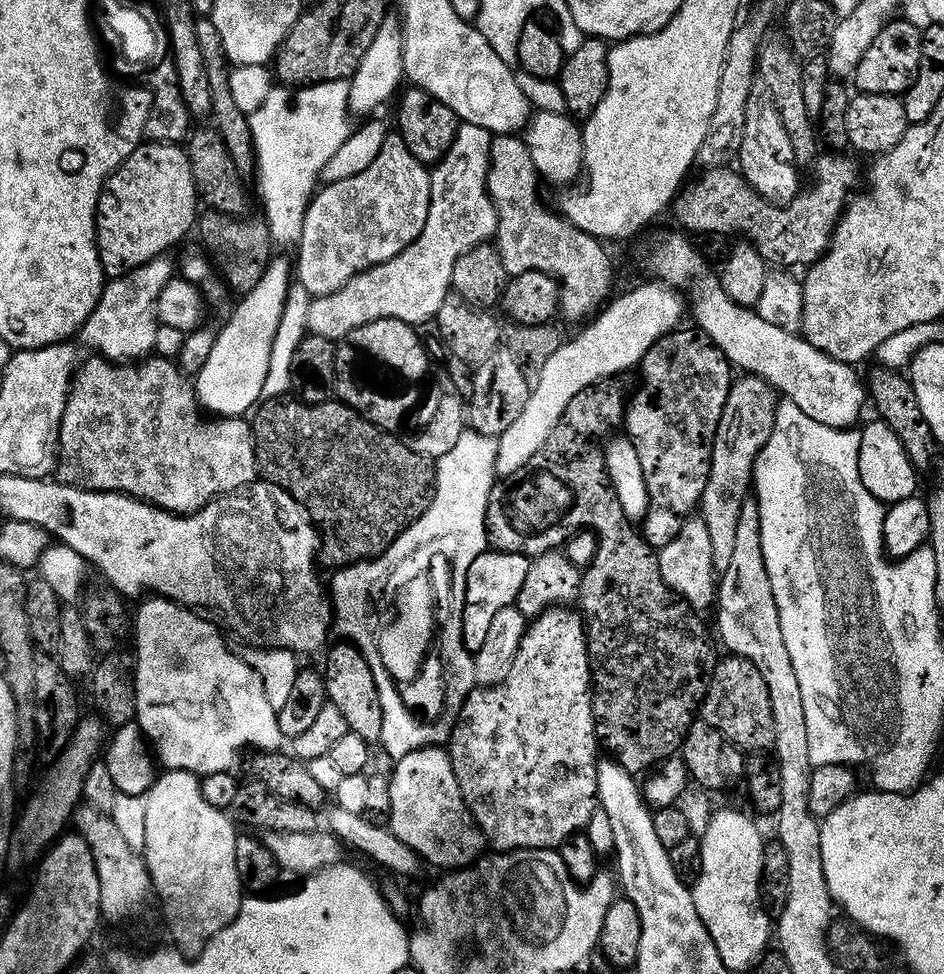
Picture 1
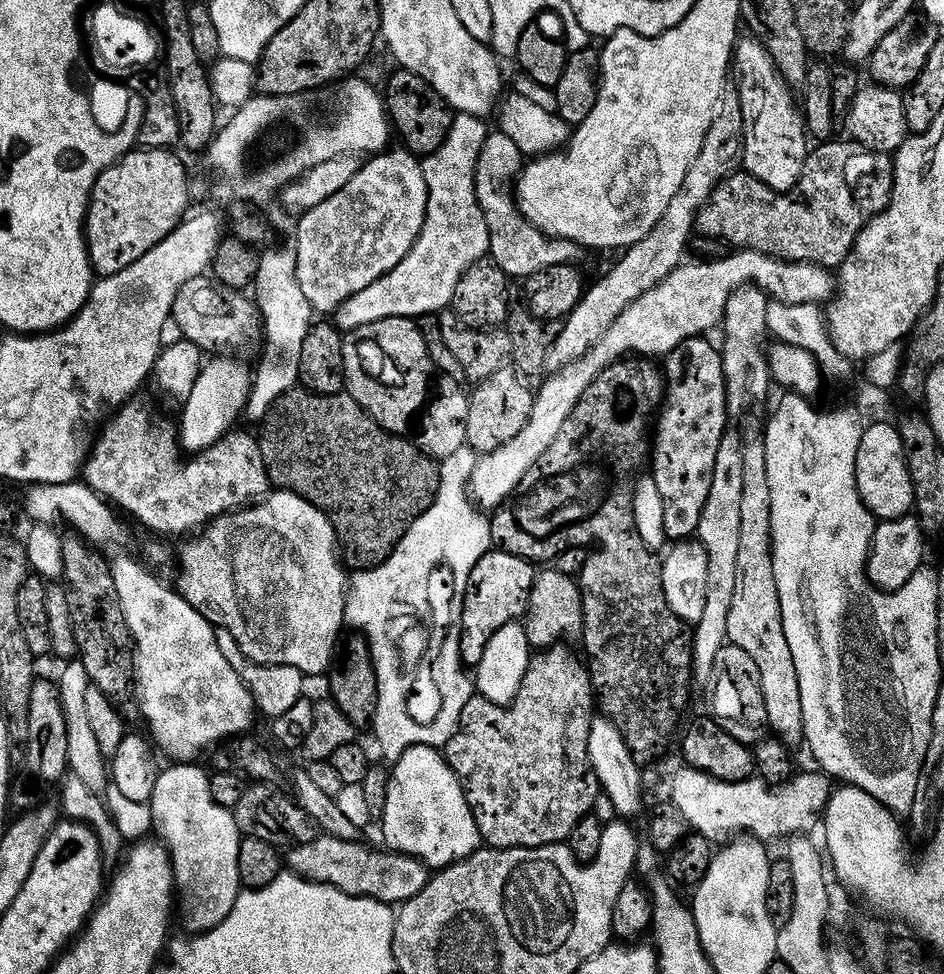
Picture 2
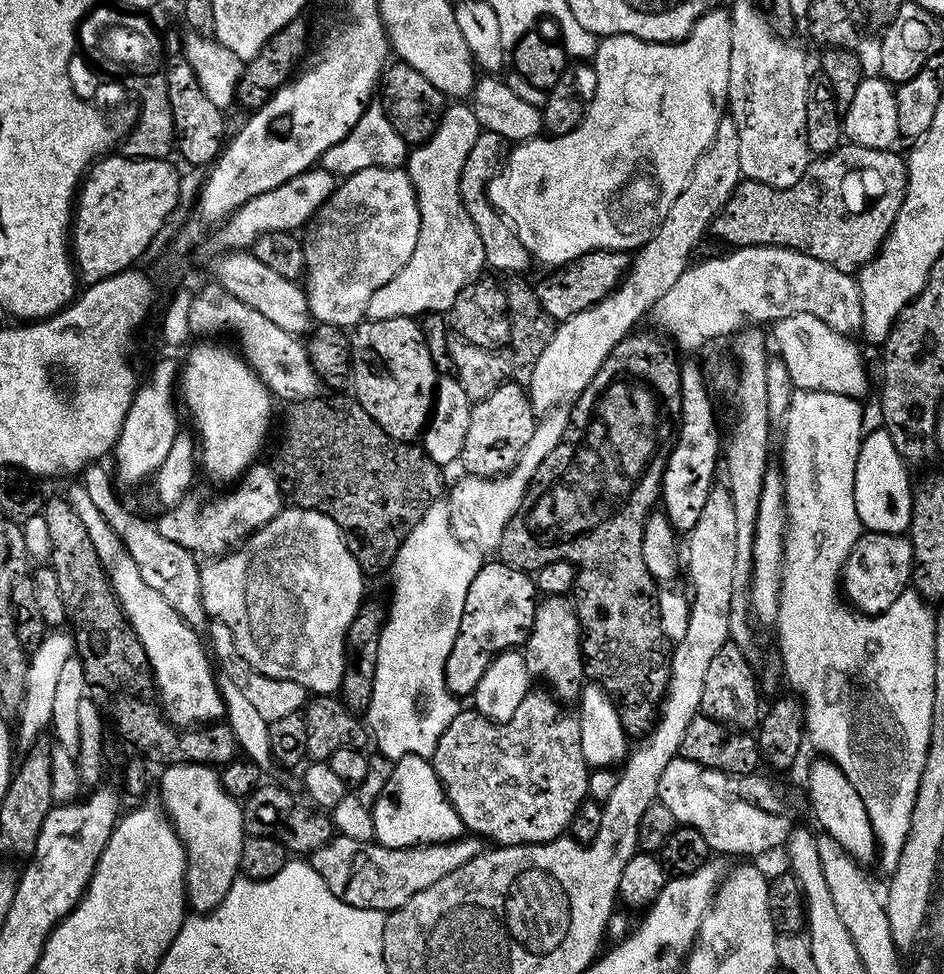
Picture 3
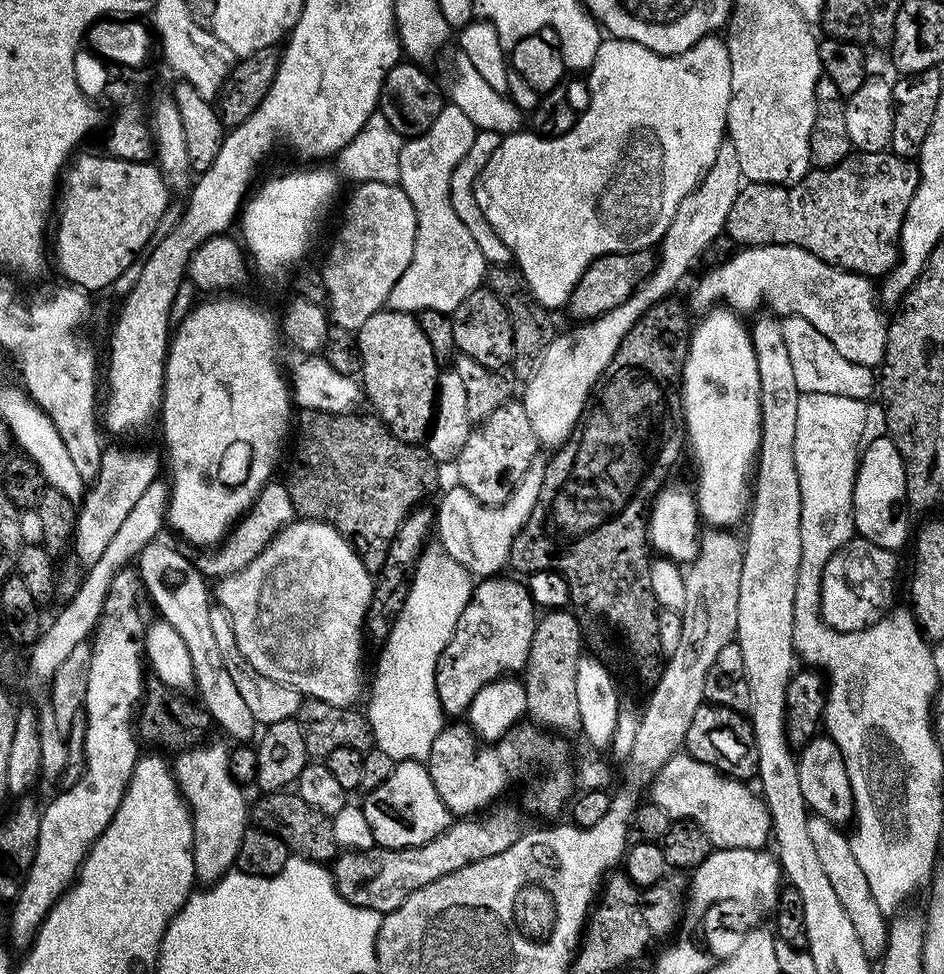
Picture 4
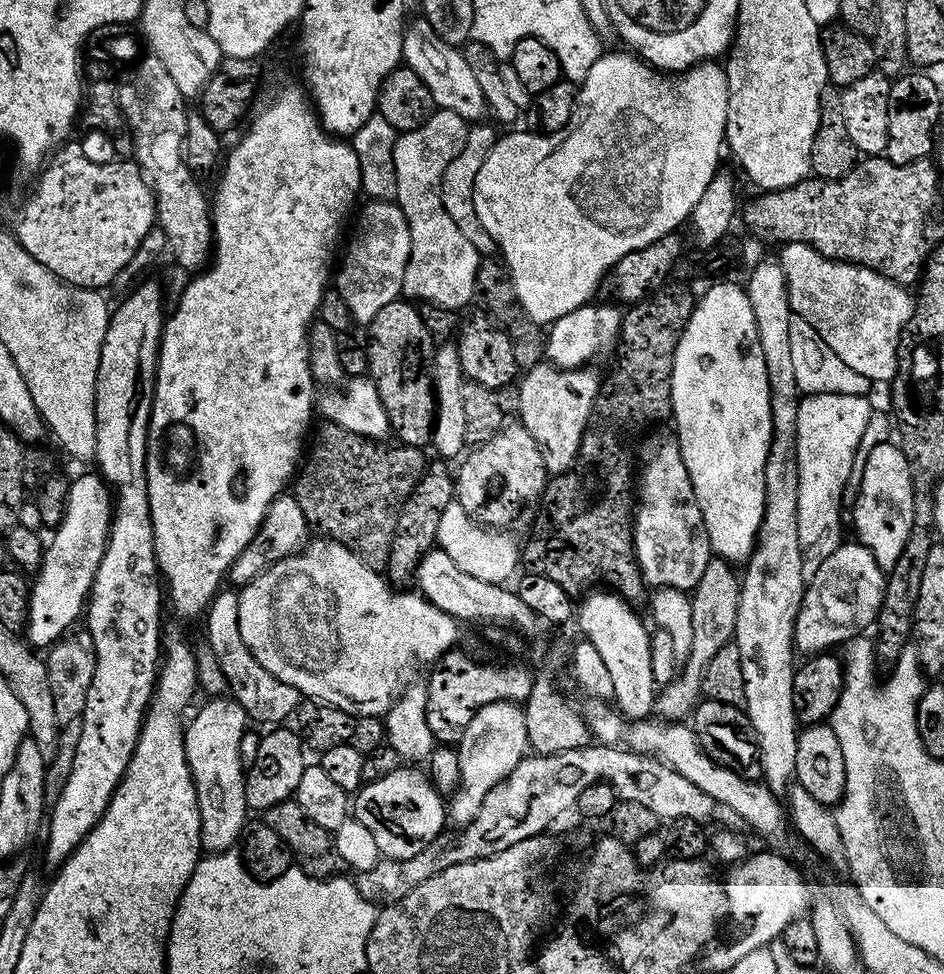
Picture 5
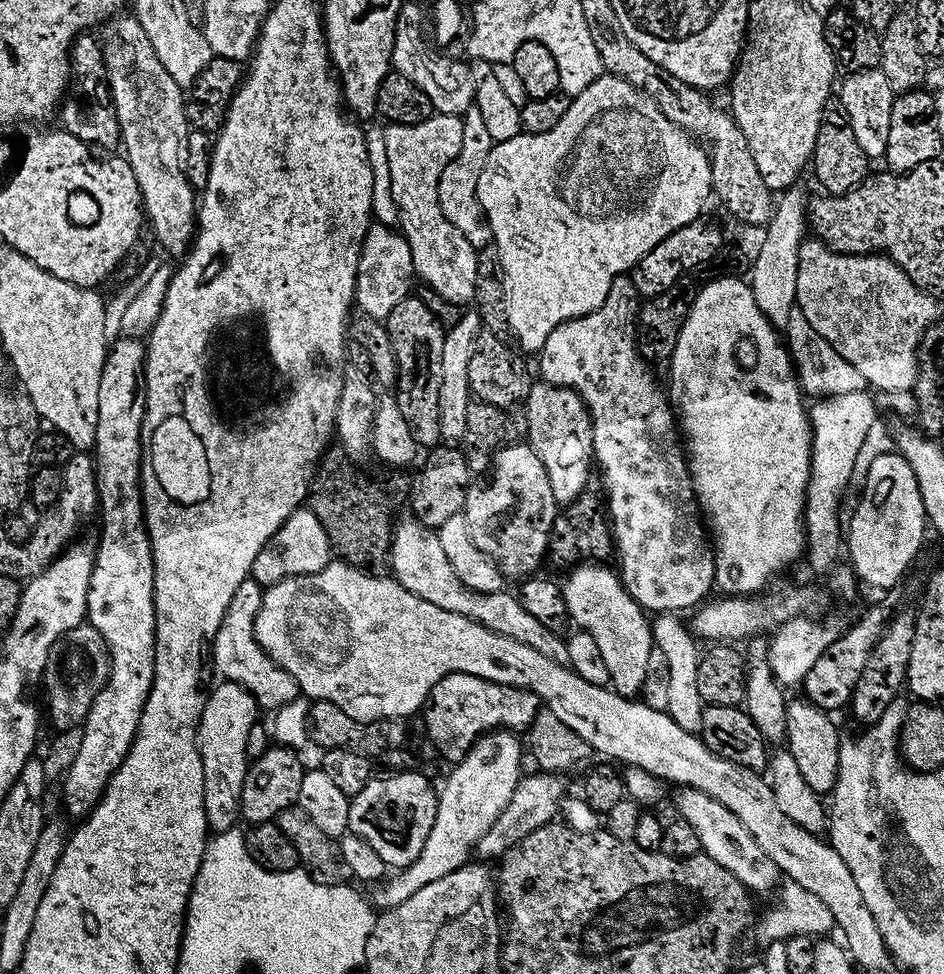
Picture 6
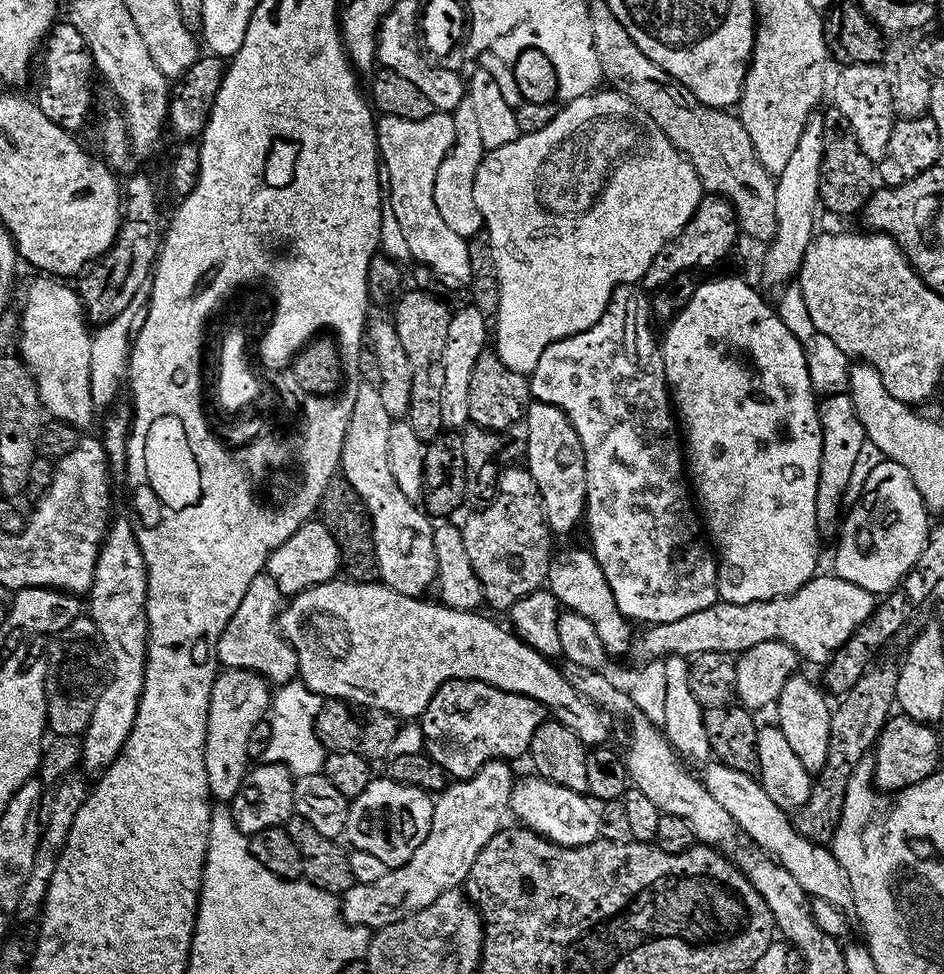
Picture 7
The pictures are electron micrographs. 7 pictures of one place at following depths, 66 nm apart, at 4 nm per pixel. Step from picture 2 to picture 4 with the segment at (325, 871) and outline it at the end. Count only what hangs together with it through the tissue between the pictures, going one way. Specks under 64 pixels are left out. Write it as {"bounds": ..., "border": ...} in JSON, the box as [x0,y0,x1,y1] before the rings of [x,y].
{"bounds":[330,807,522,914],"border":[[[500,807],[471,818],[453,819],[442,834],[430,838],[430,842],[422,846],[375,846],[368,851],[341,851],[330,868],[340,896],[359,908],[369,908],[381,914],[392,912],[402,906],[414,890],[422,890],[430,886],[430,882],[438,882],[438,878],[454,874],[462,870],[462,866],[470,866],[470,862],[482,862],[482,858],[502,854],[502,850],[509,848],[522,835],[522,827],[520,816],[514,809]]]}

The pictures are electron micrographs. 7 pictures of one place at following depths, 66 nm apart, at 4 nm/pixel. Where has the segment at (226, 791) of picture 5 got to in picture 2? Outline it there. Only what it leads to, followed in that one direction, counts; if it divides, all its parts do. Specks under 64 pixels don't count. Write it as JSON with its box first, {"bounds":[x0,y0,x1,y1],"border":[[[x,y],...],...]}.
{"bounds":[150,762,242,934],"border":[[[172,762],[161,767],[157,782],[150,799],[152,823],[159,843],[168,849],[168,861],[172,863],[172,882],[174,885],[174,908],[178,920],[192,931],[199,934],[218,926],[234,906],[242,885],[238,878],[238,846],[242,835],[233,809],[218,806],[210,794],[209,773],[203,772],[196,762]]]}

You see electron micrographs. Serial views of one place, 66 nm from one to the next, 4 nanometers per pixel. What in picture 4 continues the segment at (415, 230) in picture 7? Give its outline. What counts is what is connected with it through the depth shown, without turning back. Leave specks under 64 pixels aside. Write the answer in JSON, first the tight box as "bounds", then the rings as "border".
{"bounds":[386,102,486,314],"border":[[[448,102],[438,114],[438,118],[434,118],[434,126],[430,126],[430,130],[404,141],[398,158],[400,171],[398,183],[400,189],[406,194],[406,198],[410,198],[410,206],[414,206],[418,223],[414,238],[414,258],[410,258],[410,266],[406,266],[406,274],[402,274],[398,282],[394,282],[394,290],[390,290],[388,295],[386,304],[391,311],[417,314],[426,310],[436,310],[451,314],[462,302],[462,298],[466,298],[475,288],[485,283],[486,261],[482,250],[478,250],[478,245],[470,235],[470,230],[466,230],[462,218],[454,214],[454,206],[450,202],[450,174],[454,166],[462,162],[462,154],[470,150],[477,131],[474,122],[466,118],[466,113]]]}

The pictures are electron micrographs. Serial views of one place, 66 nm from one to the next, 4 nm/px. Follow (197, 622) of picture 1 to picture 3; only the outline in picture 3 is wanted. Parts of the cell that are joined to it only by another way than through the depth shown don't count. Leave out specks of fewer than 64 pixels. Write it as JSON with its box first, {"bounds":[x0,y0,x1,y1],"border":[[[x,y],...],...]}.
{"bounds":[64,482,225,726],"border":[[[75,482],[64,490],[64,495],[70,506],[74,506],[78,518],[86,522],[86,530],[98,554],[102,558],[117,555],[112,564],[110,560],[112,591],[120,600],[120,609],[136,631],[136,637],[142,642],[164,715],[177,726],[199,726],[219,721],[225,715],[224,702],[217,684],[218,676],[201,633],[189,625],[162,594],[142,580],[134,558],[122,550],[121,540],[98,512],[85,486]]]}

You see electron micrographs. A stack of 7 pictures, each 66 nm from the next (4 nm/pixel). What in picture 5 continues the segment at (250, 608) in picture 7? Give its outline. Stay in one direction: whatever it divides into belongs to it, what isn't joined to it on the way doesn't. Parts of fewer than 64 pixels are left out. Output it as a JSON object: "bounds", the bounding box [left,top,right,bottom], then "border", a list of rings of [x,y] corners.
{"bounds":[206,590,302,726],"border":[[[221,590],[213,596],[206,610],[206,617],[208,616],[207,643],[217,656],[218,664],[225,674],[228,682],[227,691],[231,699],[237,700],[243,706],[249,721],[256,723],[257,720],[260,724],[268,724],[264,726],[283,725],[287,721],[284,719],[291,712],[293,715],[299,709],[302,697],[298,690],[294,690],[294,686],[286,686],[286,682],[274,678],[274,674],[270,674],[270,670],[266,670],[266,666],[262,666],[258,658],[250,654],[246,642],[242,642],[242,634],[238,628],[239,601],[239,595],[235,591]]]}

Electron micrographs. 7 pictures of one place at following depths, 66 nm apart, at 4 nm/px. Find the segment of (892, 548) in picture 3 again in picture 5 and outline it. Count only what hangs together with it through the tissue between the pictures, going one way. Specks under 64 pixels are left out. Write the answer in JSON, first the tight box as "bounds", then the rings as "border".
{"bounds":[794,542,885,646],"border":[[[859,542],[844,543],[837,543],[831,549],[833,552],[817,566],[816,573],[813,576],[811,573],[810,592],[816,595],[816,608],[808,598],[800,603],[794,637],[797,645],[806,643],[808,636],[813,635],[814,643],[824,644],[820,646],[828,646],[828,643],[840,646],[868,630],[864,628],[871,629],[877,623],[884,601],[885,569],[881,568],[866,545]]]}

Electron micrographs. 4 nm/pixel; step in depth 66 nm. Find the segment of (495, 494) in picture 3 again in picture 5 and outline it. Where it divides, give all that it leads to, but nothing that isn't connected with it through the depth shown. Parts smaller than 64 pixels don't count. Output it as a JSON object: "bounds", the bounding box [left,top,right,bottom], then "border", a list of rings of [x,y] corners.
{"bounds":[437,499,522,585],"border":[[[456,499],[447,503],[446,509],[442,510],[441,521],[438,522],[437,547],[448,554],[462,572],[473,575],[482,582],[507,585],[517,575],[516,563],[519,565],[522,560],[518,544],[516,548],[515,542],[507,536],[507,531],[485,530],[479,523],[469,520],[469,516],[464,513]]]}

